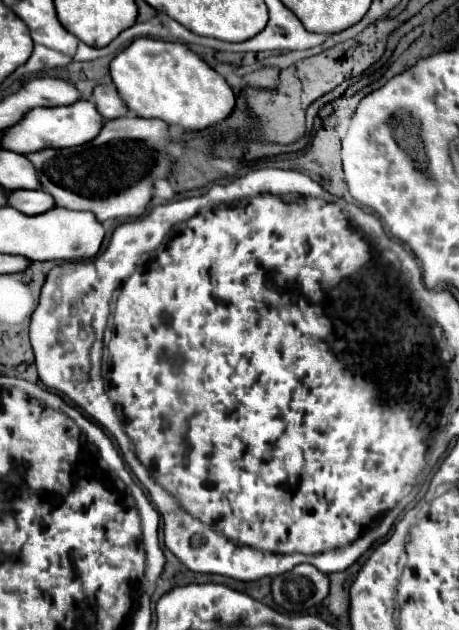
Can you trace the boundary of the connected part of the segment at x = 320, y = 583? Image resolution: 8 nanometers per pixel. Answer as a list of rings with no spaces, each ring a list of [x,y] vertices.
[[[298,564],[272,580],[272,596],[288,612],[302,612],[320,604],[330,592],[330,580],[312,564]]]

